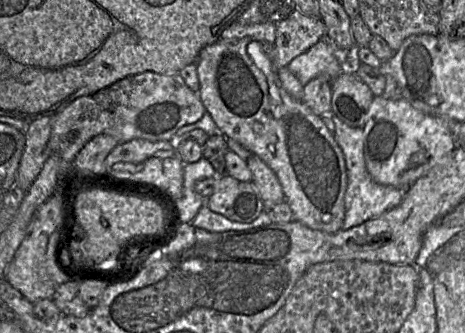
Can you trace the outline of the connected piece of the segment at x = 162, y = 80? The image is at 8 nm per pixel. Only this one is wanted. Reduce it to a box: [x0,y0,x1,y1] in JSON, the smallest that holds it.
[50,71,205,163]

